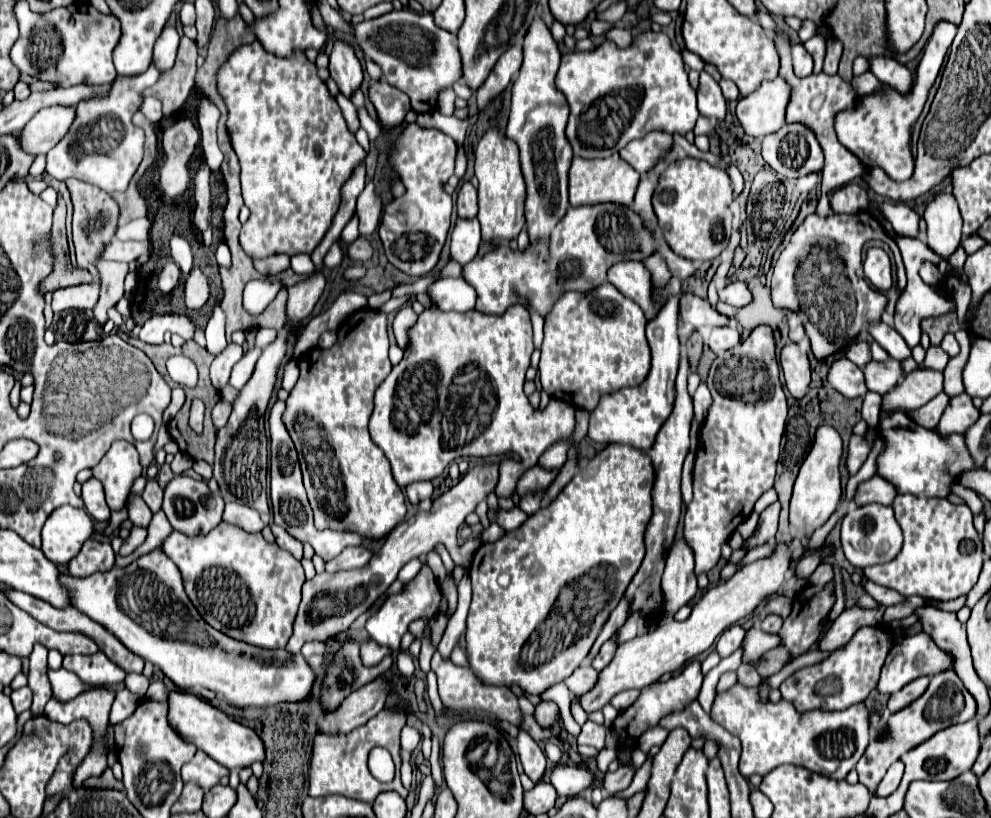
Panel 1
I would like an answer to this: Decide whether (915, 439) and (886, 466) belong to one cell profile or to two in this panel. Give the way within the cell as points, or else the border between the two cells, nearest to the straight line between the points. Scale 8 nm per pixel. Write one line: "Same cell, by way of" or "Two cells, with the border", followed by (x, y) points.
Same cell, by way of (912, 455)

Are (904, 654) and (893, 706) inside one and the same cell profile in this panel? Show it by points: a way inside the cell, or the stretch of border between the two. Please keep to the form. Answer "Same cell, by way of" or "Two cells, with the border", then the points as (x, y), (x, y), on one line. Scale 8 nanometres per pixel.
Two cells, with the border (890, 696), (902, 690), (904, 686), (907, 686), (910, 682), (913, 682), (914, 680), (916, 680), (916, 678), (921, 678), (922, 676), (930, 677)

